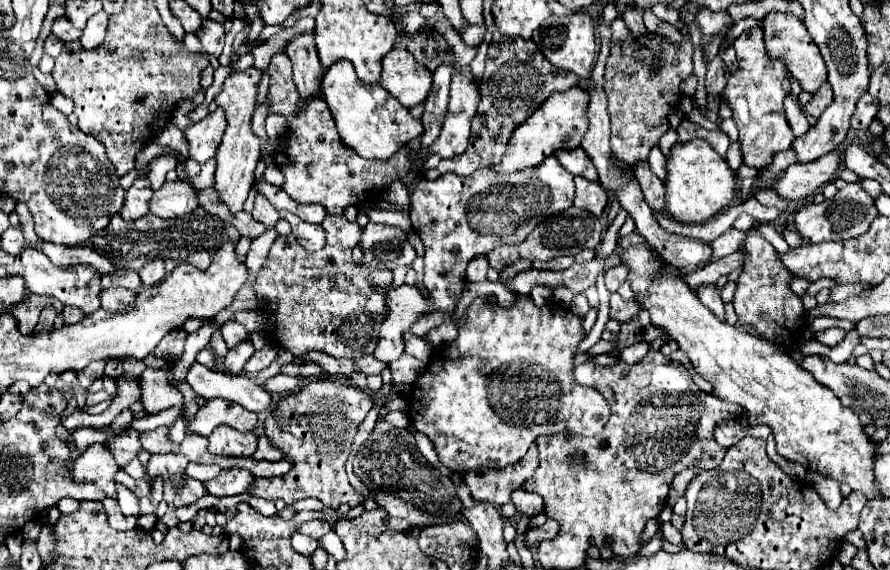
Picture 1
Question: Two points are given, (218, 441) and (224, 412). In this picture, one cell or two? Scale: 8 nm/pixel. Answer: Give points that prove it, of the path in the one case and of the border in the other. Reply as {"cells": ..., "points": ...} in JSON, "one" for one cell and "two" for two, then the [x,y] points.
{"cells":"two","points":[[207,438],[212,434],[212,431],[215,431],[216,427],[219,427],[220,425],[233,427],[234,429],[236,429],[236,431],[254,432]]}

